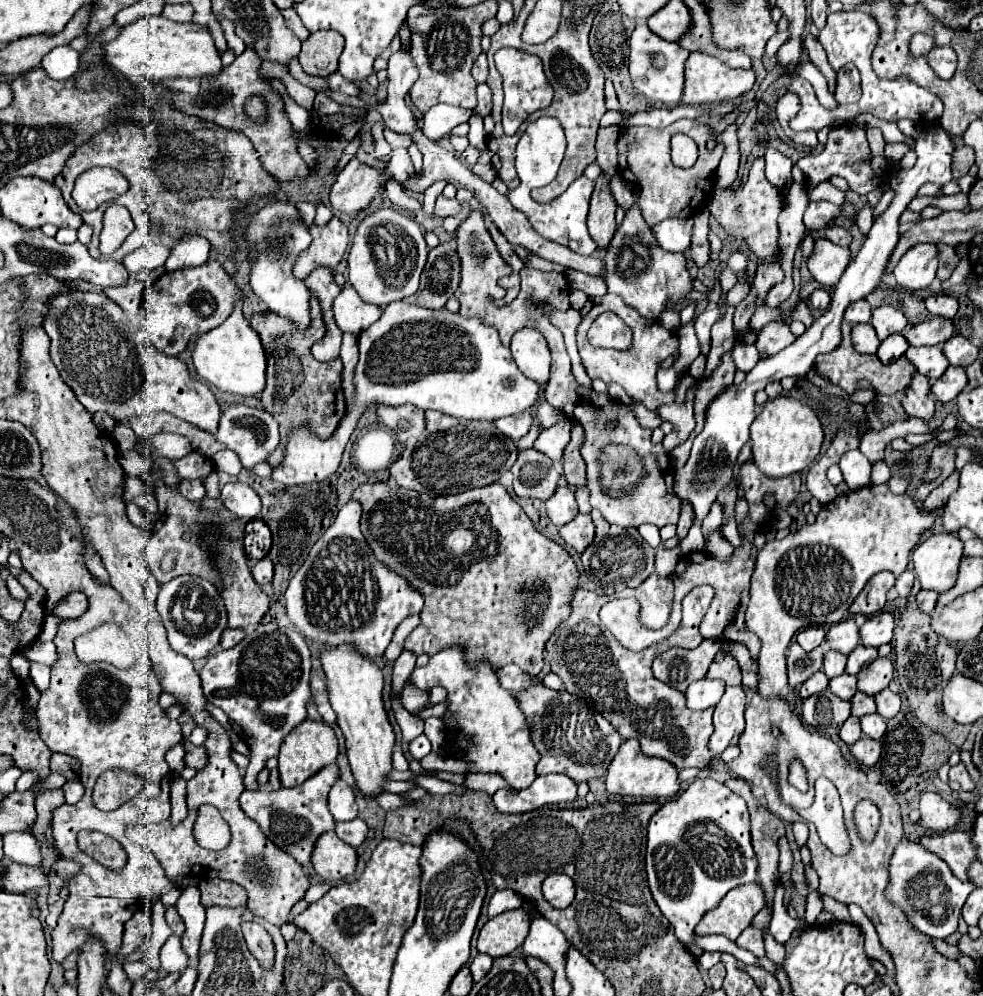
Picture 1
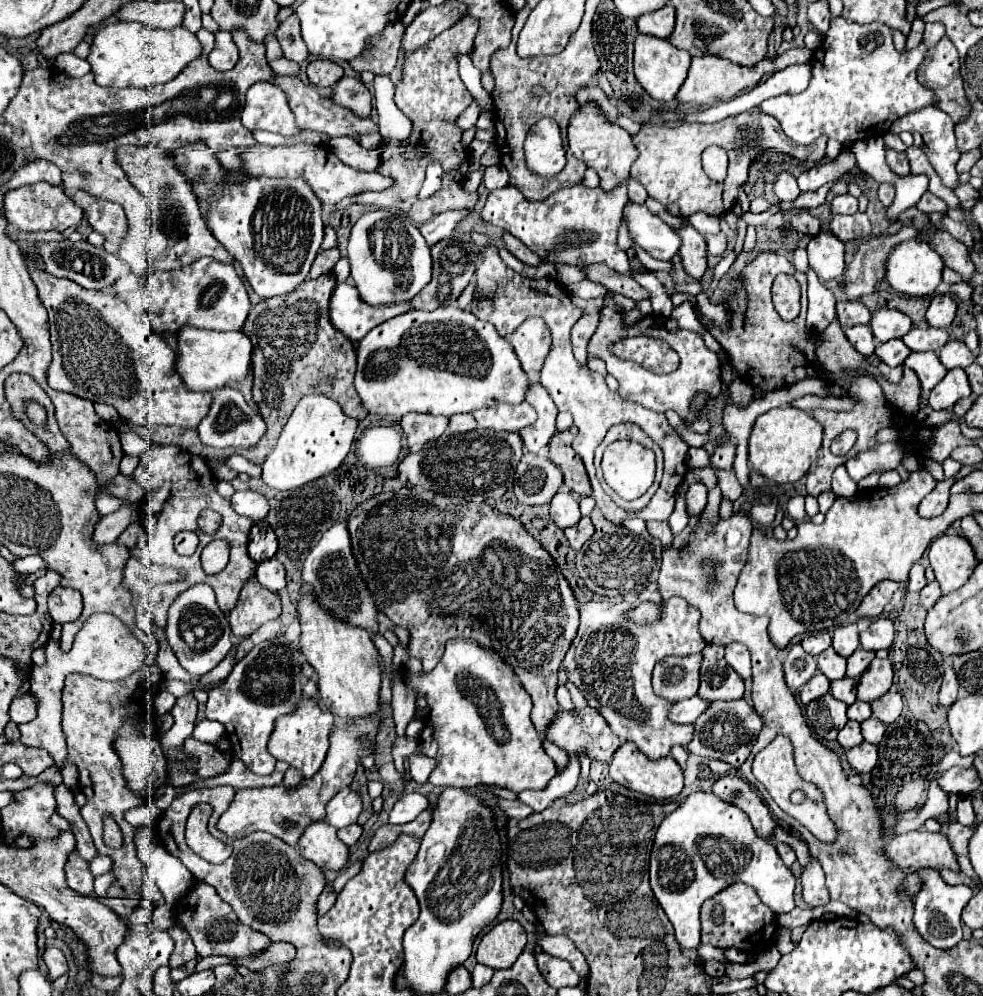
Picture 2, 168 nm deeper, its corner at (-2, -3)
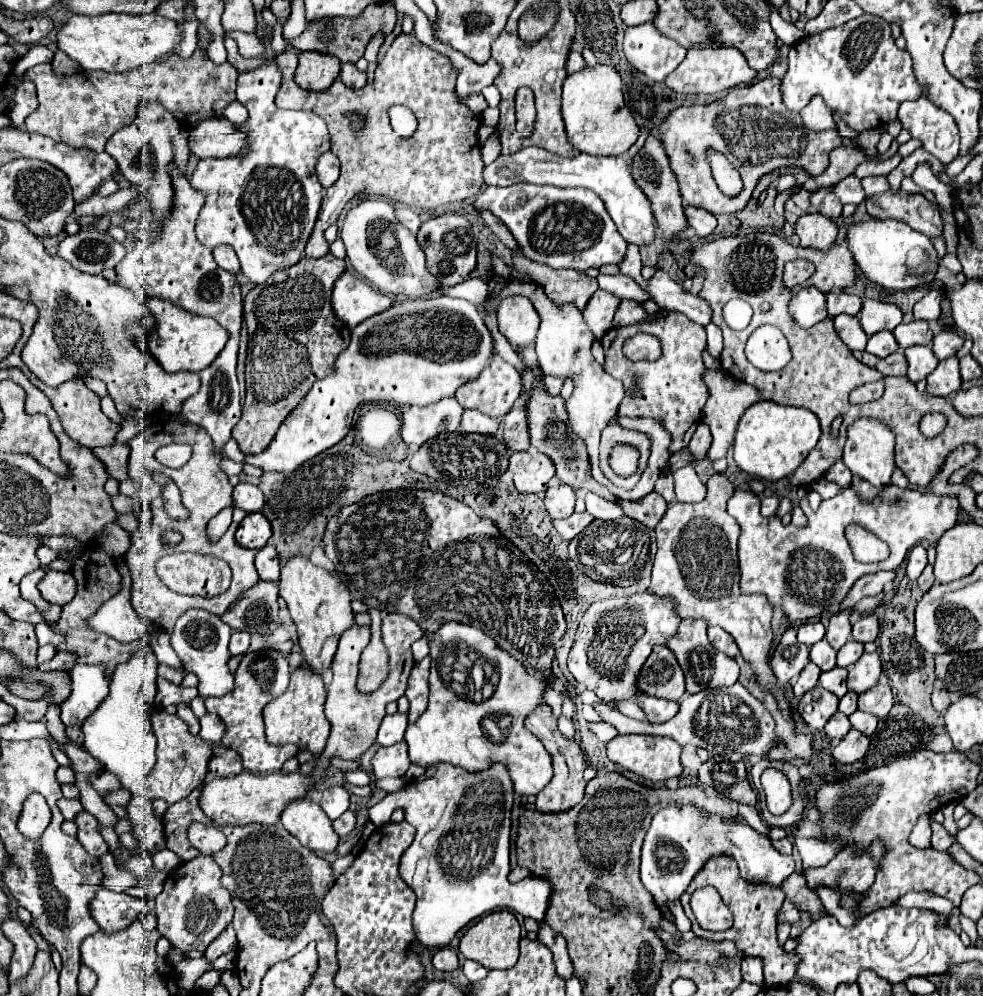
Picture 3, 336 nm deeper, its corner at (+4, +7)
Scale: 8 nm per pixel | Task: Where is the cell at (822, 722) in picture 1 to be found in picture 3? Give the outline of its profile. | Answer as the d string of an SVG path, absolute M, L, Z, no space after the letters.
M817 686L799 700L797 710L809 726L813 726L815 730L823 730L827 720L837 712L837 706L839 706L839 698L833 692Z

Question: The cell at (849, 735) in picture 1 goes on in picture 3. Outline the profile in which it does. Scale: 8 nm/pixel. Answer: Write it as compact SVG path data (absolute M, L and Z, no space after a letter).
M837 712L827 724L825 724L825 734L829 738L843 738L847 732L851 730L851 724L849 724L849 718L841 712Z

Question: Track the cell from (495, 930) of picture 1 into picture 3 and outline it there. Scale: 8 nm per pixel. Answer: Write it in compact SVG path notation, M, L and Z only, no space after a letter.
M507 910L491 912L487 916L483 916L477 924L473 924L463 934L459 950L463 952L465 958L475 960L475 962L483 964L489 970L493 970L493 968L505 970L505 968L511 968L517 962L517 956L519 956L519 932L521 932L521 926L519 926L517 918L511 912L507 912Z

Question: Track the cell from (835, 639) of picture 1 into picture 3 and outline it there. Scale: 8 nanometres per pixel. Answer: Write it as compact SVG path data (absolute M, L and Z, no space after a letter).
M839 612L839 614L835 614L835 616L829 620L825 640L827 640L835 650L839 650L849 638L851 638L849 612Z

